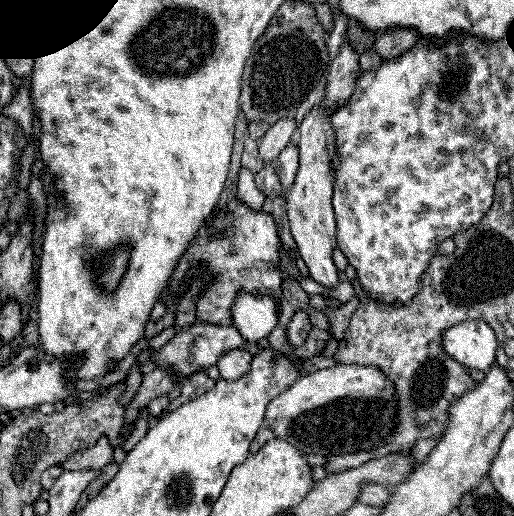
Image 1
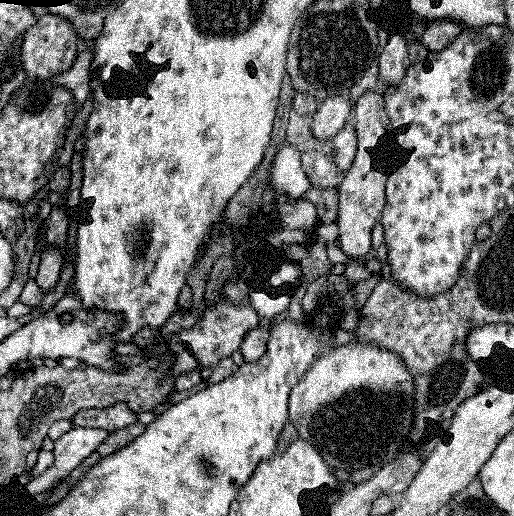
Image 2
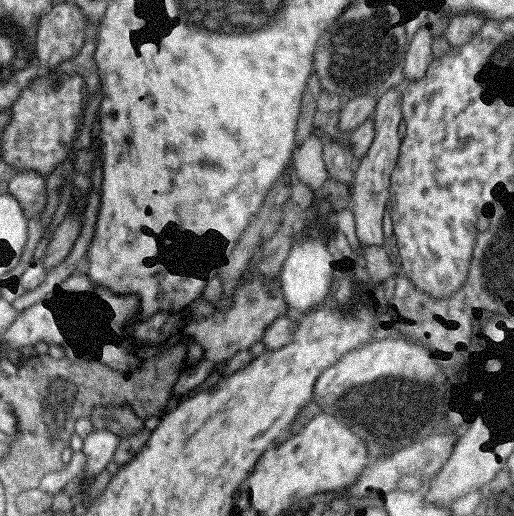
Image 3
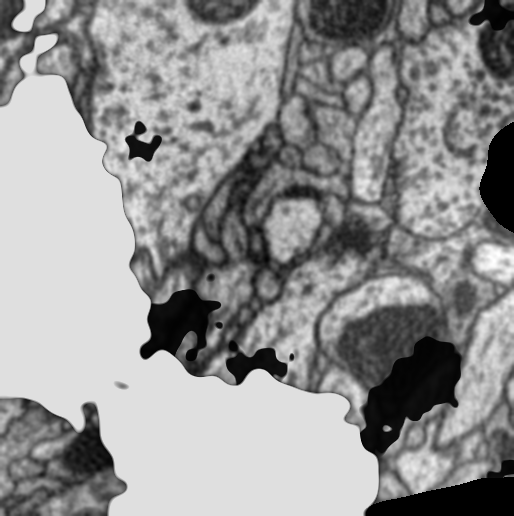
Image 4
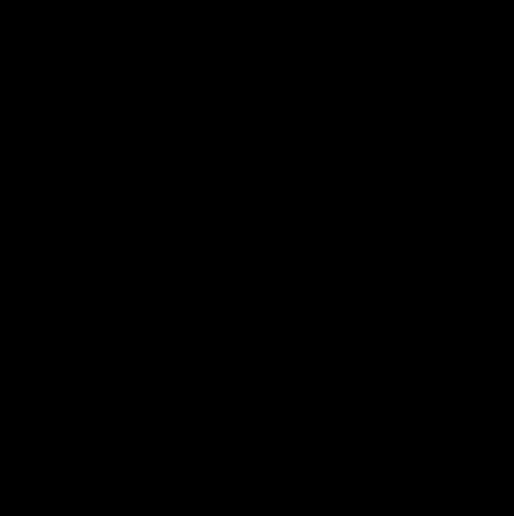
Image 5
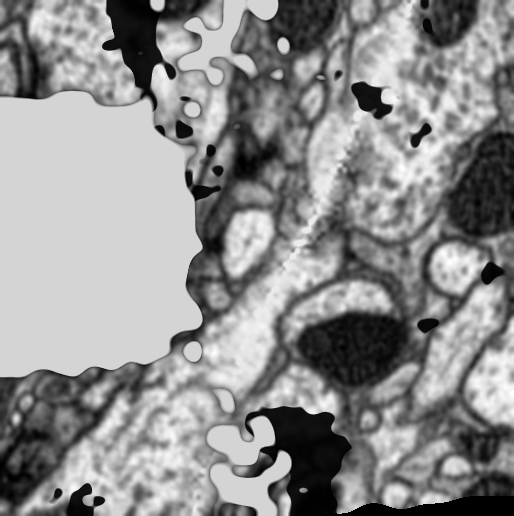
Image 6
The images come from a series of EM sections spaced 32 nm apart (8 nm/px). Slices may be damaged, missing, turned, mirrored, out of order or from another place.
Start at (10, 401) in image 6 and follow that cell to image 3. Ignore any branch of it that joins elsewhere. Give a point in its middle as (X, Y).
(52, 389)

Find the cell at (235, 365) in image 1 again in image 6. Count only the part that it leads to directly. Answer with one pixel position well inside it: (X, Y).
(216, 295)

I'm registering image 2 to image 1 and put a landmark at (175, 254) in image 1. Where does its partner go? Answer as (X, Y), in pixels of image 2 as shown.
(194, 236)

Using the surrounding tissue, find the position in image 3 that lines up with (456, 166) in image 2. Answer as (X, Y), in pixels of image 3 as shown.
(458, 159)

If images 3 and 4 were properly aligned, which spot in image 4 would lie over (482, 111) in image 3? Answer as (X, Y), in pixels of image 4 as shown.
(494, 83)

